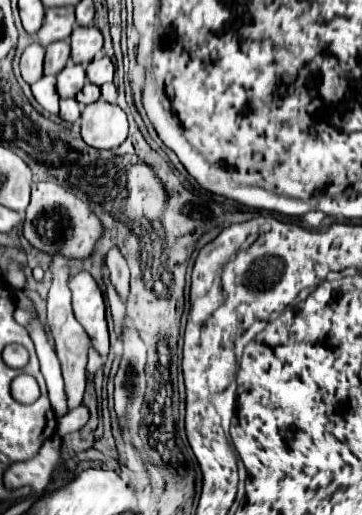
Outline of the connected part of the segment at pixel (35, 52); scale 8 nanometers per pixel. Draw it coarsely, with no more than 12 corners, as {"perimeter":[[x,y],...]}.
{"perimeter":[[25,48],[19,66],[27,84],[43,76],[45,48]]}

